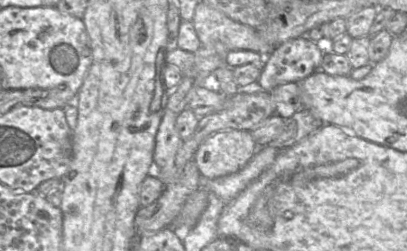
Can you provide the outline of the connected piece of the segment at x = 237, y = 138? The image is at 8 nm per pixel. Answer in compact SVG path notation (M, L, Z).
M222 130L208 137L193 159L201 175L211 180L239 171L257 150L251 131Z

